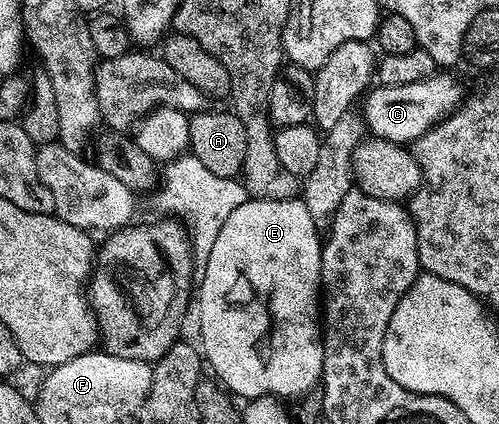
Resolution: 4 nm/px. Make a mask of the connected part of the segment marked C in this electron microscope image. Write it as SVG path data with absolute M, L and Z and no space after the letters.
M436 71L429 79L421 79L421 83L405 83L405 87L379 85L372 88L361 101L368 134L386 141L396 141L401 146L414 143L460 102L459 85L447 73L450 72Z

